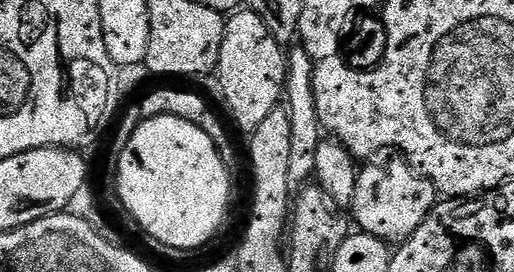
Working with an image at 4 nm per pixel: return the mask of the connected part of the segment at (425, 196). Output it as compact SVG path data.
M403 159L388 164L365 165L358 173L349 208L356 226L392 246L398 246L414 234L438 203L438 193L428 179L416 173Z

